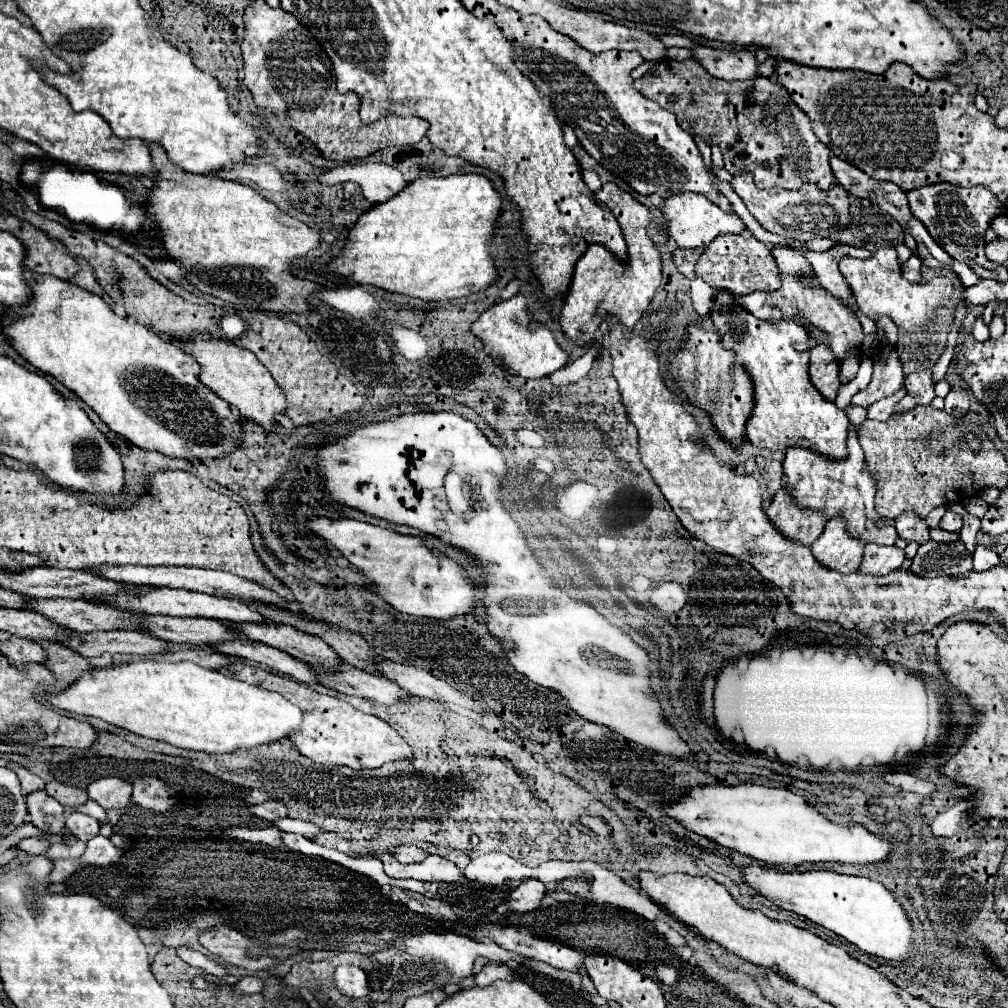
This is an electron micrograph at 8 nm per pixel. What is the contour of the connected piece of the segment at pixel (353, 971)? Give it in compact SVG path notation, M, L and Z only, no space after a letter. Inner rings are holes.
M343 964L335 970L335 988L349 998L363 998L369 992L367 974L353 964Z

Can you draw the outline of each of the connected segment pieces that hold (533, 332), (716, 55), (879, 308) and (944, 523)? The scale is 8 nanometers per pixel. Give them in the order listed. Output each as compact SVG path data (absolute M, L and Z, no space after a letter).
M517 294L513 298L497 302L489 306L477 322L473 322L471 330L483 340L487 354L497 358L497 362L507 368L507 372L523 378L541 378L563 368L569 356L565 350L561 350L553 332L533 318L527 302L527 294Z
M695 46L695 58L707 68L707 72L721 80L749 80L759 76L759 62L747 50L725 50L725 48L709 48L709 46Z
M893 246L879 248L873 256L855 259L845 256L839 260L839 270L850 285L859 310L877 322L879 316L889 316L903 334L925 334L935 324L935 310L945 308L953 300L953 282L939 274L927 284L911 284L901 276L901 264Z
M947 510L947 514L941 518L939 526L941 526L943 530L947 530L947 532L959 532L959 530L961 530L961 526L963 526L963 518L961 518L959 514L955 514L955 512Z

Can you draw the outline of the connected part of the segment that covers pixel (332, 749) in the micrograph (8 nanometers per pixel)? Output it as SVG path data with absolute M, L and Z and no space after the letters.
M237 662L237 664L229 666L229 672L237 680L261 686L265 690L279 692L283 698L291 700L293 704L297 704L303 710L305 718L303 718L301 730L297 734L293 734L291 740L303 756L311 758L317 764L337 764L337 766L349 766L349 768L379 768L385 762L411 760L411 756L413 756L411 746L399 736L399 732L395 732L395 728L391 728L381 718L365 714L339 698L319 694L311 686L305 686L289 676L275 674L275 672L259 668L259 666L249 666L249 664Z

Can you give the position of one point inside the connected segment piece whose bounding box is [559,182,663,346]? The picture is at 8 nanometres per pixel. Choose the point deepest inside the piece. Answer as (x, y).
(622, 287)

